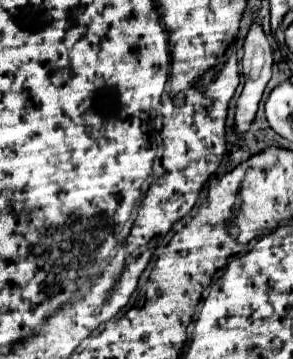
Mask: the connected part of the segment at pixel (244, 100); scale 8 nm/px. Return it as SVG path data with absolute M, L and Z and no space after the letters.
M253 20L245 42L243 42L243 78L245 88L237 101L235 122L237 130L245 132L249 130L249 124L255 118L257 106L263 96L263 90L271 78L271 66L273 66L273 50L267 42L267 36L257 20Z

